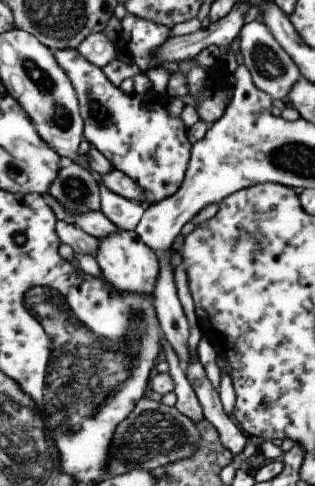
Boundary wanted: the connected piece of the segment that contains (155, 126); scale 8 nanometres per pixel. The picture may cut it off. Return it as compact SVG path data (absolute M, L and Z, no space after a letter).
M62 48L53 54L59 68L64 70L76 92L79 112L84 122L83 134L91 147L96 148L112 164L113 169L120 170L132 178L144 190L144 200L149 204L174 195L184 181L193 144L188 142L187 127L181 118L171 116L168 112L167 101L158 102L149 92L144 95L125 94L106 78L102 68L88 62L77 49Z

